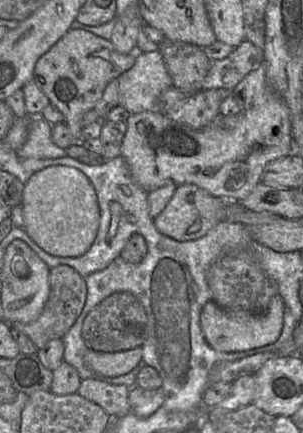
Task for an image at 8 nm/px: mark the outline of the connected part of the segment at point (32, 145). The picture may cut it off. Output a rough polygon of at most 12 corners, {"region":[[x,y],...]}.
{"region":[[31,115],[28,138],[22,158],[56,159],[66,149],[51,138],[52,124]]}

